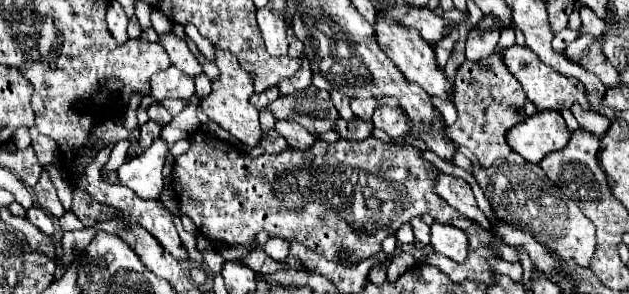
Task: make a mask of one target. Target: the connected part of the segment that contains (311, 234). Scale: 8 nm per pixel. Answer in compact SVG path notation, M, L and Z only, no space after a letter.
M197 132L191 136L191 148L175 160L173 166L173 190L181 210L195 222L197 230L209 240L225 242L231 246L259 246L257 234L267 232L271 238L295 240L327 260L355 266L367 258L377 256L381 242L395 234L399 226L409 222L413 216L431 214L439 224L457 226L469 238L469 248L475 250L481 244L491 242L491 232L479 228L475 222L461 218L439 194L433 190L433 178L441 172L435 164L423 158L423 150L405 144L391 146L375 140L373 136L361 142L315 142L309 150L289 148L281 154L261 154L257 158L243 156L237 148L205 134Z

